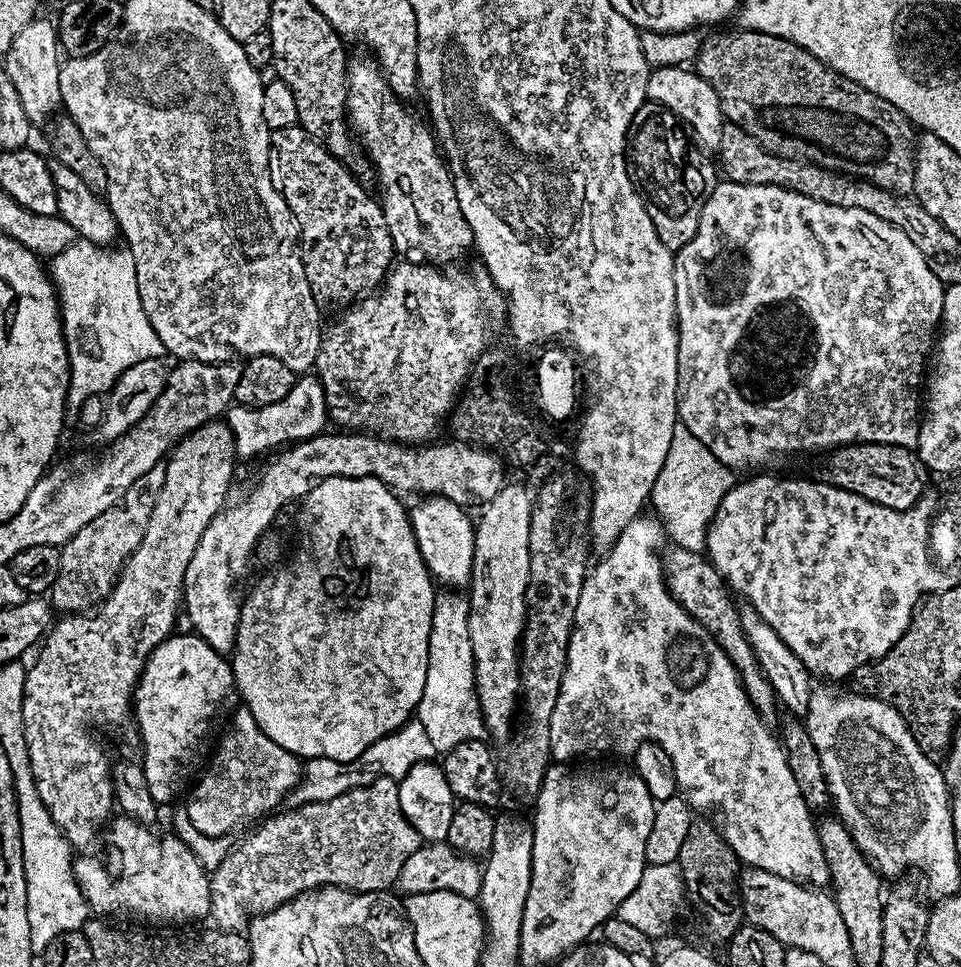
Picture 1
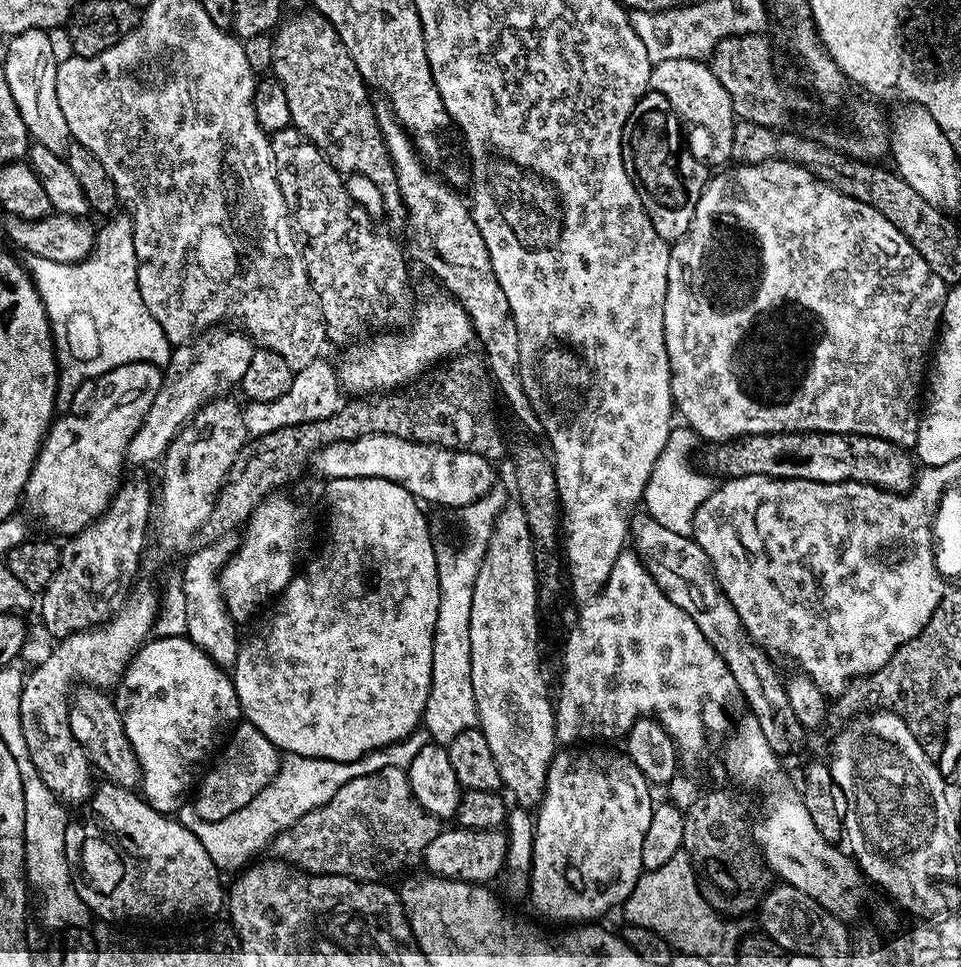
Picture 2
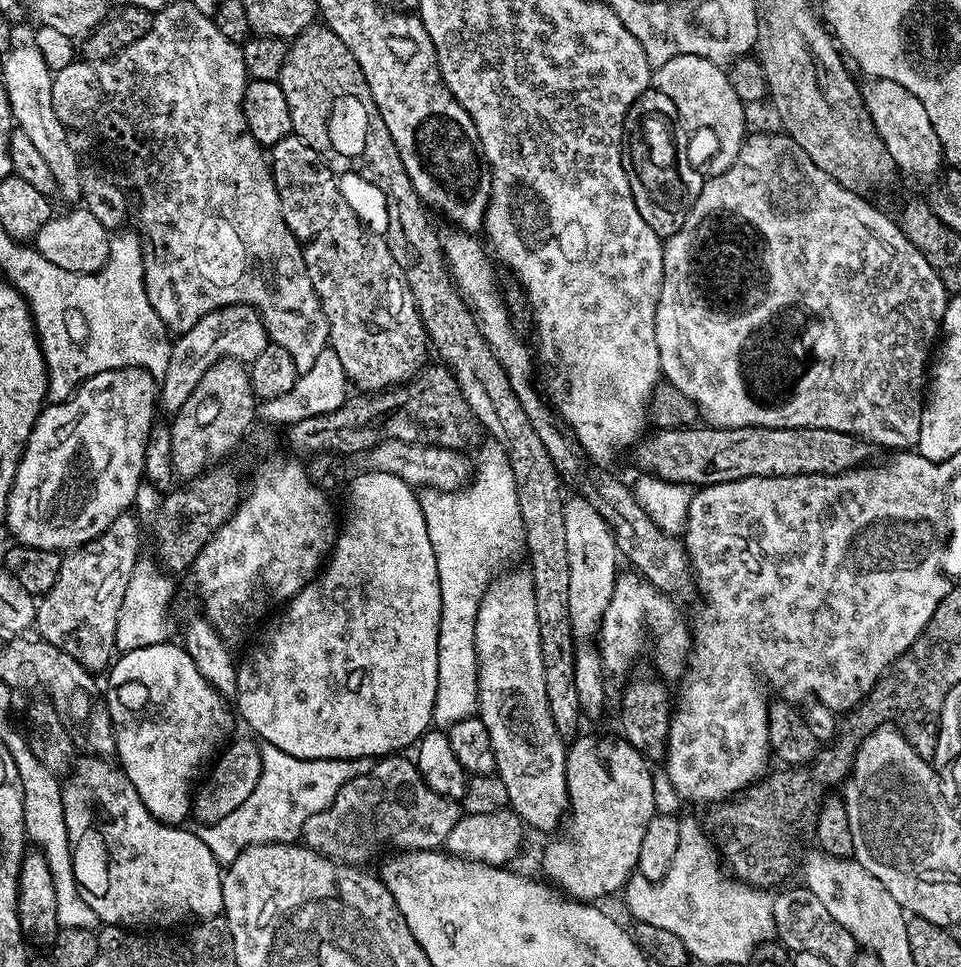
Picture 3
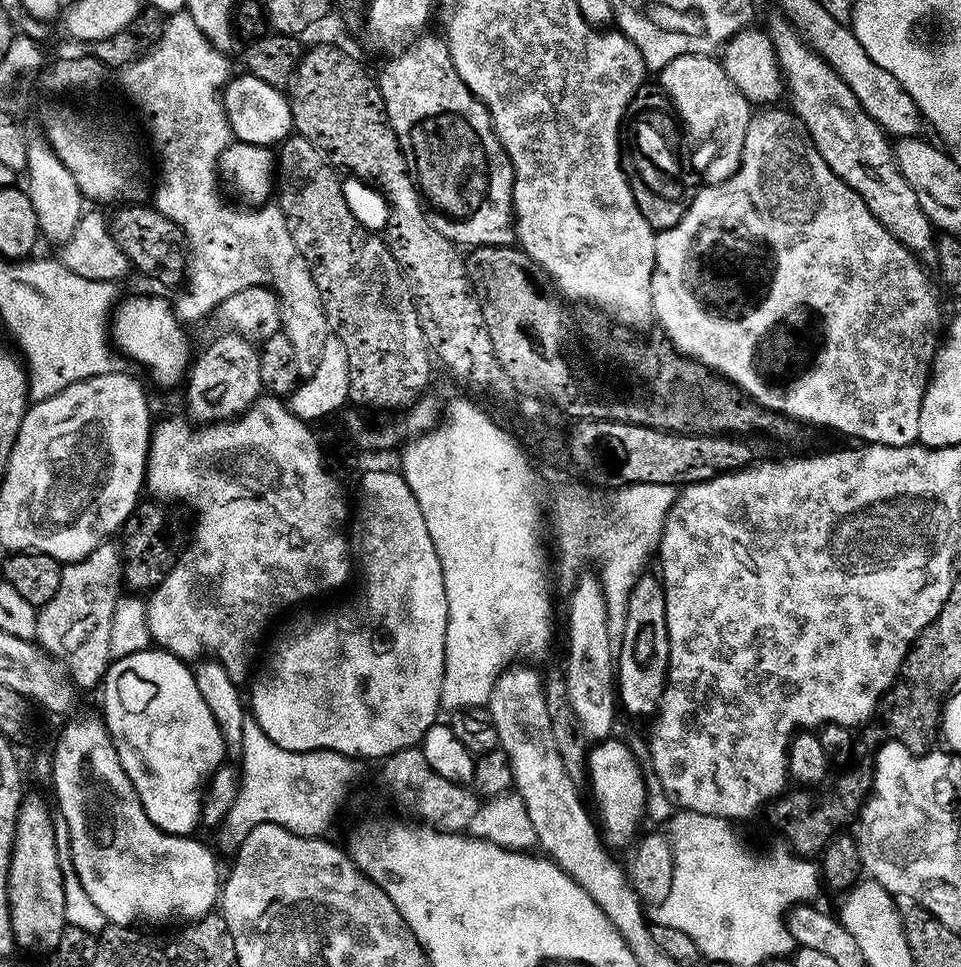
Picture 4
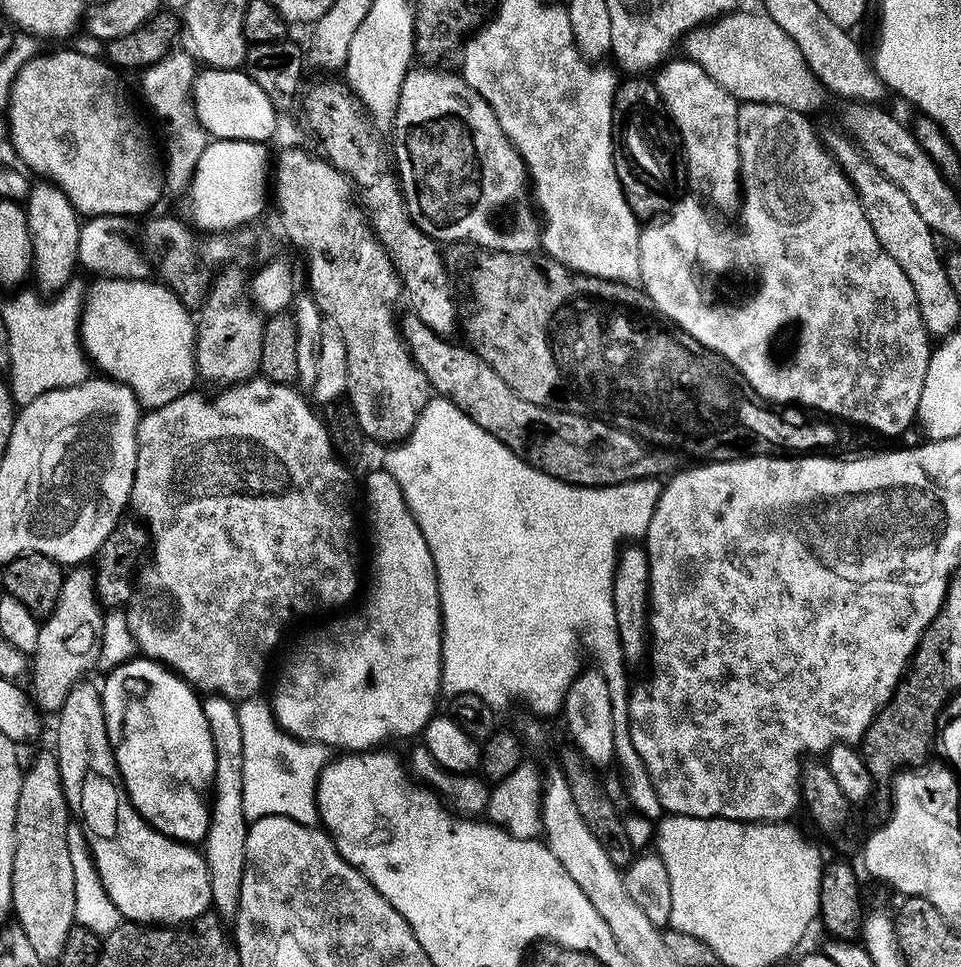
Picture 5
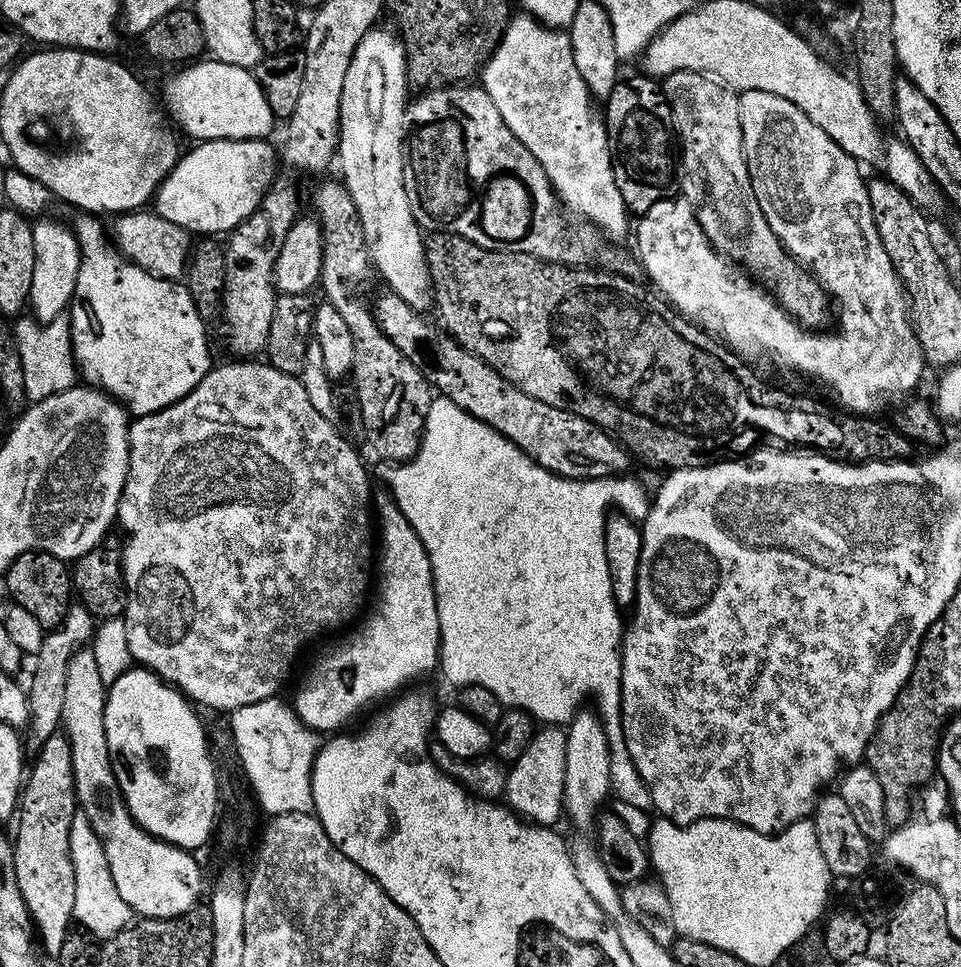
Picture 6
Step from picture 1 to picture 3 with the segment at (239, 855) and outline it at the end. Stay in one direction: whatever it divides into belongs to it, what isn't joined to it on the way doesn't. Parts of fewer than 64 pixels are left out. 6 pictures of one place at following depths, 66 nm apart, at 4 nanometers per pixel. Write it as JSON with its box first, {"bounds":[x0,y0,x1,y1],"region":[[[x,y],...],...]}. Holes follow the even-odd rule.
{"bounds":[302,754,462,866],"region":[[[393,754],[377,759],[372,771],[350,778],[322,814],[306,821],[302,840],[315,852],[339,860],[341,864],[364,866],[376,844],[389,844],[392,850],[436,850],[454,830],[462,808],[450,797],[440,796],[419,774],[407,755]]]}

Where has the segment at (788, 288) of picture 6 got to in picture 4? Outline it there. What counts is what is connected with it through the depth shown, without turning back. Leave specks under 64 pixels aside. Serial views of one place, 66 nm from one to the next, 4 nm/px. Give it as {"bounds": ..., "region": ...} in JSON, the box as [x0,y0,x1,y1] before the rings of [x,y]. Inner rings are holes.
{"bounds":[658,54,750,185],"region":[[[682,54],[671,60],[661,72],[658,73],[658,84],[665,96],[668,97],[679,123],[683,125],[692,136],[713,136],[716,139],[716,153],[708,160],[704,168],[705,185],[720,184],[723,180],[729,180],[740,168],[740,155],[746,138],[746,130],[750,119],[750,105],[746,97],[730,82],[730,78],[724,72],[723,63],[711,55]]]}

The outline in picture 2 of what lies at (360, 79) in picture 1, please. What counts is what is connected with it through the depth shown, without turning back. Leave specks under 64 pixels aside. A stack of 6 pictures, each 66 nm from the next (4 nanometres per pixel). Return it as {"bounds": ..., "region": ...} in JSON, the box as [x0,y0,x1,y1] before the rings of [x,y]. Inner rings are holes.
{"bounds":[375,103,540,432],"region":[[[377,103],[375,109],[380,133],[384,135],[384,145],[396,167],[400,197],[404,199],[406,224],[409,229],[412,227],[412,240],[416,243],[421,262],[444,283],[443,291],[454,297],[466,310],[472,322],[473,335],[487,353],[484,353],[484,358],[489,375],[495,385],[497,382],[513,414],[534,432],[539,431],[540,423],[530,408],[520,379],[517,324],[511,318],[512,311],[506,294],[502,294],[502,286],[498,286],[498,278],[490,262],[490,250],[486,250],[486,242],[482,242],[482,234],[474,222],[469,205],[465,201],[463,204],[439,175],[429,171],[420,159],[412,137],[396,121],[396,115],[387,103]]]}

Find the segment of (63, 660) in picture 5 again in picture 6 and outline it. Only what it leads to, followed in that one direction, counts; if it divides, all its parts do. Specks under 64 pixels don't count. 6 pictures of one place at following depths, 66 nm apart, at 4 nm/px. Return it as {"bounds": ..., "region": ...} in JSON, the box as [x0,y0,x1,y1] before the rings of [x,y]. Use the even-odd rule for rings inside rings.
{"bounds":[26,603,94,749],"region":[[[73,603],[68,609],[67,618],[45,635],[42,646],[34,653],[36,669],[32,672],[32,685],[27,685],[26,688],[29,706],[26,744],[29,749],[39,749],[51,735],[61,731],[62,702],[66,695],[66,666],[70,666],[72,655],[91,641],[93,631],[94,617],[81,603]]]}

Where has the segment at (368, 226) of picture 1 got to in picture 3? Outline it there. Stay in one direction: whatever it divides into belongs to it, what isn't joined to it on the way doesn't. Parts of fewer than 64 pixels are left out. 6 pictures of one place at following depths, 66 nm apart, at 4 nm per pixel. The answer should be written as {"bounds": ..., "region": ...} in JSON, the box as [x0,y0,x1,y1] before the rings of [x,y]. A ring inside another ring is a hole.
{"bounds":[270,134,430,394],"region":[[[293,134],[271,145],[270,167],[284,221],[302,245],[308,277],[326,314],[328,343],[334,354],[338,354],[338,362],[342,362],[349,385],[367,394],[408,383],[425,367],[428,352],[430,356],[430,341],[420,320],[414,294],[406,282],[406,274],[402,274],[402,266],[394,262],[387,239],[364,229],[363,222],[356,217],[347,198],[340,193],[337,173],[324,163],[319,152],[315,152],[299,136]]]}

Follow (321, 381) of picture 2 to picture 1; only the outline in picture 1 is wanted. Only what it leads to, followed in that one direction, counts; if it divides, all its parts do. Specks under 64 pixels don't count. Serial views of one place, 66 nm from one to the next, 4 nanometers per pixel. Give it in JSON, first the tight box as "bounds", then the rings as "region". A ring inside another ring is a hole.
{"bounds":[226,374,329,457],"region":[[[304,374],[297,379],[296,385],[282,398],[282,402],[270,402],[270,406],[261,408],[247,408],[244,404],[233,403],[226,413],[226,423],[236,443],[237,457],[260,456],[263,452],[271,453],[281,446],[291,446],[302,440],[309,440],[312,436],[321,435],[325,431],[324,423],[329,423],[328,403],[326,393],[319,379],[312,374]]]}

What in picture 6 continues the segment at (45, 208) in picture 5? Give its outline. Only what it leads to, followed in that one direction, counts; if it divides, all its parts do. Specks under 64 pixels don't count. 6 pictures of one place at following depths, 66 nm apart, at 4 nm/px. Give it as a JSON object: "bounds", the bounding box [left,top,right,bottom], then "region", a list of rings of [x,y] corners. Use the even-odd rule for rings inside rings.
{"bounds":[27,220,80,324],"region":[[[40,220],[32,224],[34,234],[34,275],[30,281],[30,294],[27,307],[32,308],[31,315],[42,324],[51,324],[65,315],[71,305],[72,297],[76,294],[78,270],[80,269],[80,244],[76,241],[76,233],[60,220]]]}

